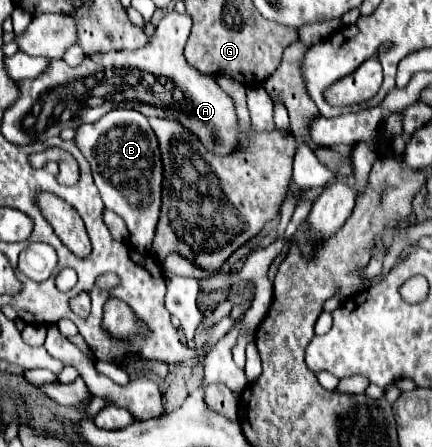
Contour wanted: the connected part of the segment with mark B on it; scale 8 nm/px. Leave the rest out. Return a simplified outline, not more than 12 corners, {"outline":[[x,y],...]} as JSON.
{"outline":[[112,110],[74,142],[104,206],[150,250],[160,150],[148,118]]}

